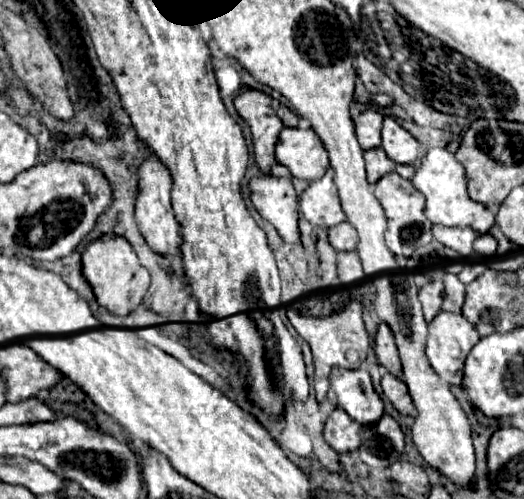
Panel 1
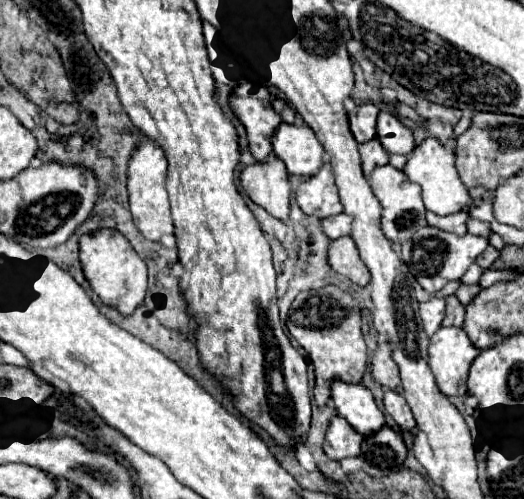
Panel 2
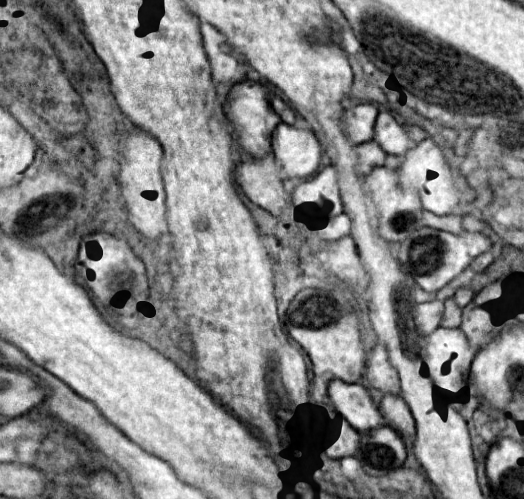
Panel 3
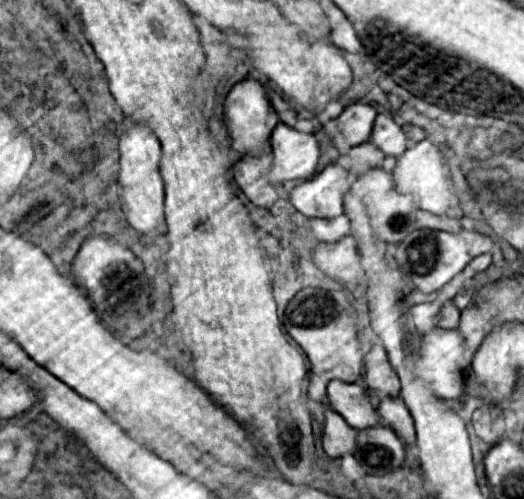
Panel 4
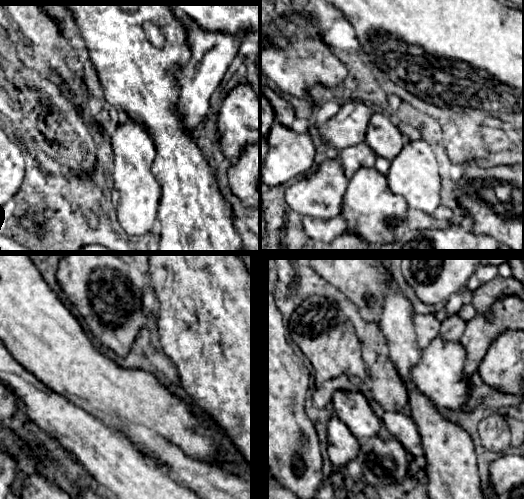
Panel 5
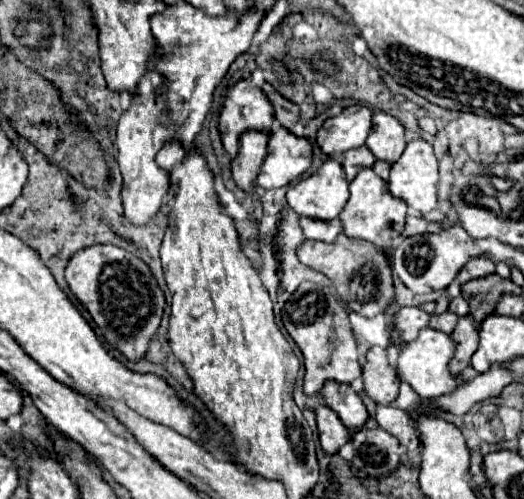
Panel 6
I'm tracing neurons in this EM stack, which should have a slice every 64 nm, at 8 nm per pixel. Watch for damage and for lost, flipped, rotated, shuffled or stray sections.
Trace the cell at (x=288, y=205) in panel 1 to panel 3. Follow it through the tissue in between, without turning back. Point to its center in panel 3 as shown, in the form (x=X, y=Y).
(x=260, y=180)

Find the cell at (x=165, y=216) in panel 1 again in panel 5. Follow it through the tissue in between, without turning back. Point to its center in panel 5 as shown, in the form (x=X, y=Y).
(x=136, y=194)

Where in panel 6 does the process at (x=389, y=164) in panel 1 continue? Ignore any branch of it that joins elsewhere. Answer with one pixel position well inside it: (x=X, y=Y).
(x=359, y=158)

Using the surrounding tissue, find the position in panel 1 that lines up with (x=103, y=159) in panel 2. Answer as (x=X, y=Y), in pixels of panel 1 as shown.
(x=105, y=168)

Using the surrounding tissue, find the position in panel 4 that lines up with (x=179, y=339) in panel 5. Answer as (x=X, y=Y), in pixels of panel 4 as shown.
(x=192, y=333)

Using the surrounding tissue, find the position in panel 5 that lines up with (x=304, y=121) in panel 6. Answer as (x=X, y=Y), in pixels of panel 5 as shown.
(x=301, y=120)

